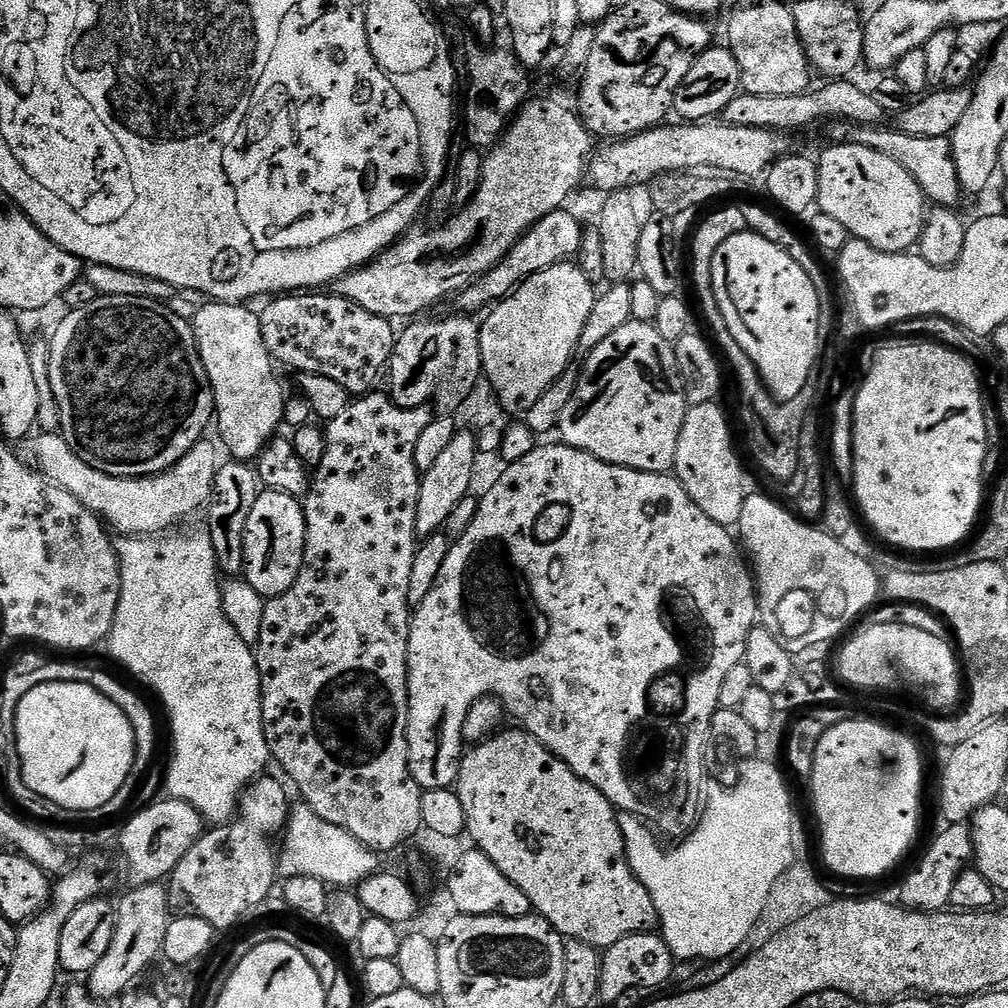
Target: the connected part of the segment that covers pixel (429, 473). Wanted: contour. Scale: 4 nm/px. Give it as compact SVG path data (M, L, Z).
M457 431L450 442L446 442L446 450L438 454L434 466L423 469L418 490L418 518L416 519L417 537L427 538L445 531L445 524L450 514L457 509L458 502L466 498L472 491L472 479L476 476L476 432Z

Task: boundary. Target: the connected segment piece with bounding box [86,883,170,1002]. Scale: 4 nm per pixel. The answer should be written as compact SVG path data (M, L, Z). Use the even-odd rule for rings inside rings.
M163 883L147 884L141 888L125 891L125 896L116 904L116 925L114 938L110 941L110 950L94 966L94 970L87 973L86 987L97 1000L105 1002L115 1001L133 987L132 984L164 950L164 939L170 919L168 906L168 889Z

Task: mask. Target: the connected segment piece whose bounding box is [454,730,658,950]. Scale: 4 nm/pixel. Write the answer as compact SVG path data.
M501 730L495 736L469 747L460 761L460 773L454 791L458 794L458 798L462 798L462 810L466 810L468 819L466 832L469 837L472 835L472 840L476 843L473 845L488 855L490 862L494 862L494 866L498 866L498 870L502 870L502 874L506 874L506 878L510 878L510 882L514 882L514 886L518 886L518 890L526 894L533 909L543 916L546 922L550 922L550 926L554 926L554 930L561 936L568 940L581 940L592 948L603 950L614 946L614 942L622 942L622 938L630 934L652 932L657 927L658 917L654 902L646 886L642 886L640 879L632 872L632 867L628 865L628 858L624 854L624 835L620 829L617 809L612 807L612 803L598 789L590 786L590 782L578 778L578 774L574 774L574 770L570 770L566 762L557 758L546 745L538 742L530 733L523 730L517 732Z

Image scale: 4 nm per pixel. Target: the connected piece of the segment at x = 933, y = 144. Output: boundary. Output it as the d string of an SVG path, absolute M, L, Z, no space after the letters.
M846 120L827 121L823 128L825 138L832 144L866 146L870 150L878 150L882 154L886 154L886 158L894 158L894 162L902 165L914 178L914 182L918 182L918 186L923 190L925 197L933 205L955 209L959 200L962 200L958 174L954 166L952 141L949 137L910 138L908 134L902 134L886 126L852 124Z

